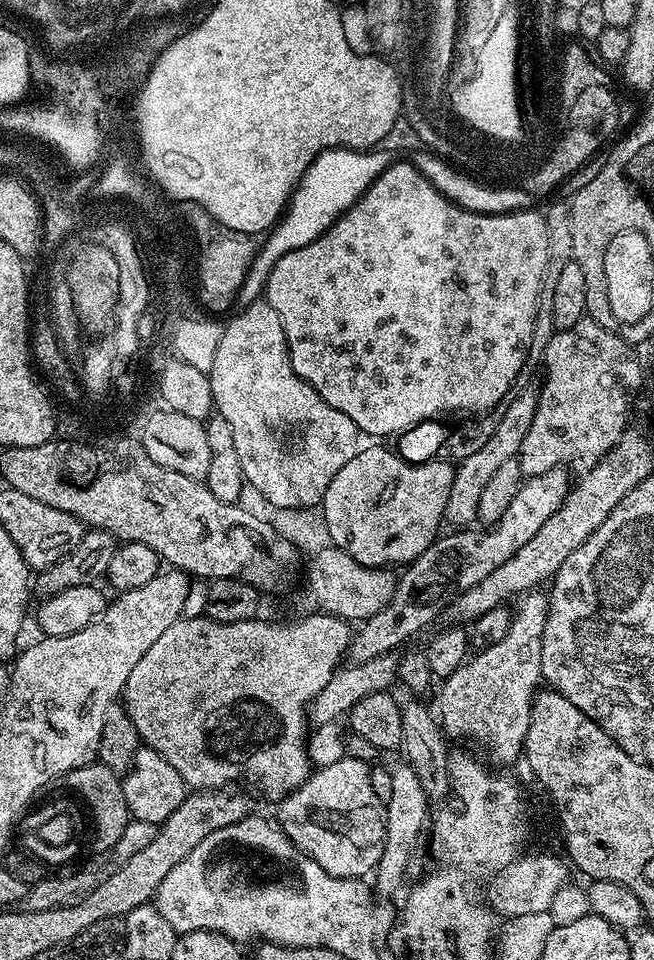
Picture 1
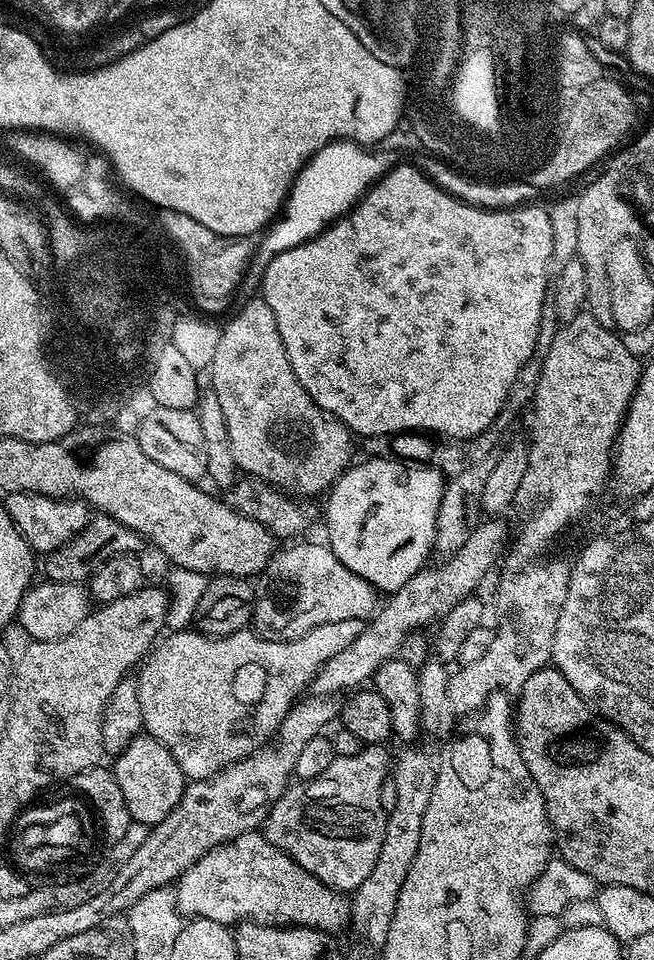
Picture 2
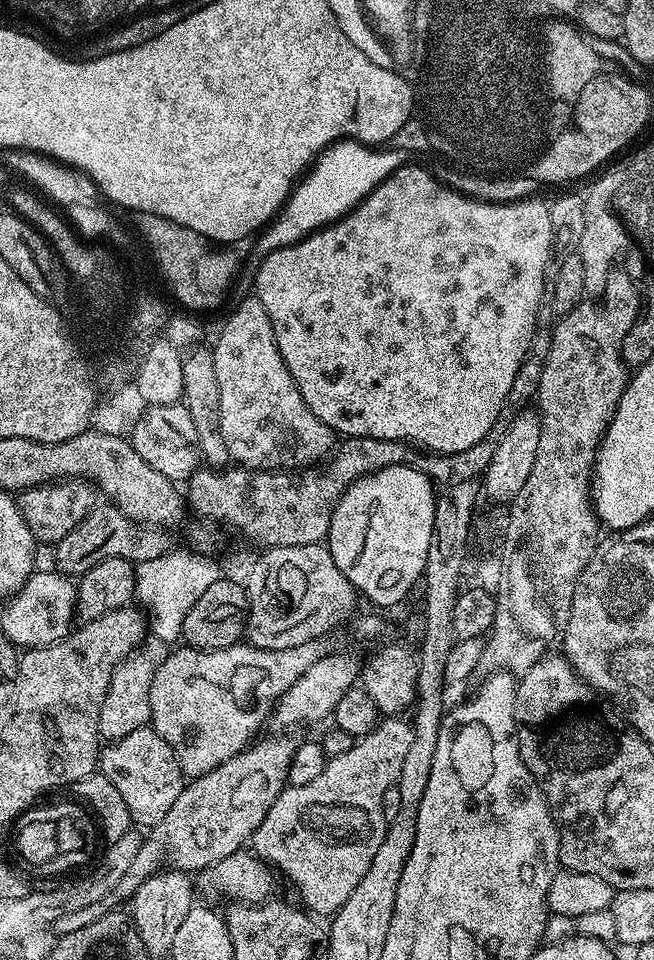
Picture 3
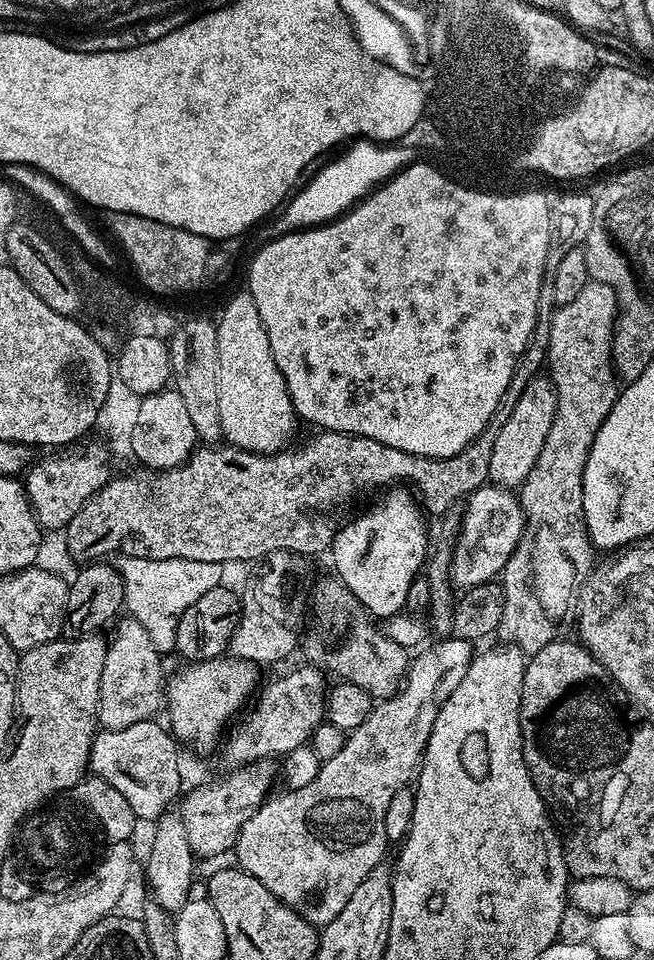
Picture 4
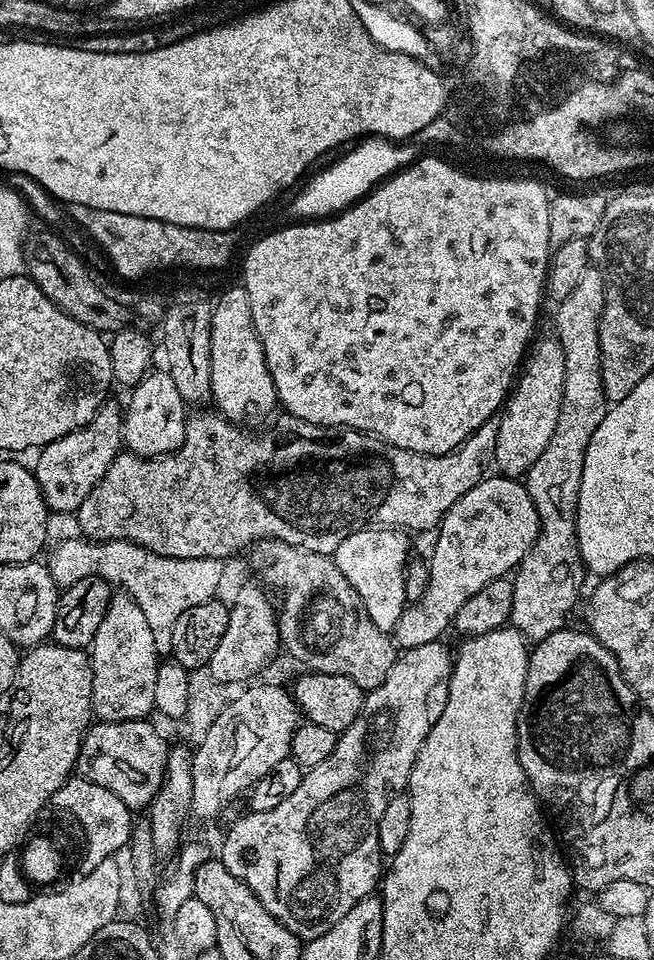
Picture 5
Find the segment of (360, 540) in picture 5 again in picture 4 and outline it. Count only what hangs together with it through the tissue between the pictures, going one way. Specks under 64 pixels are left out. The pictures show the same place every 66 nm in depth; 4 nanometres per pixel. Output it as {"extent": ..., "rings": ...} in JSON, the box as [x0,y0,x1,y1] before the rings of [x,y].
{"extent":[330,487,430,618],"rings":[[[393,487],[381,504],[374,505],[357,520],[349,519],[332,540],[330,557],[336,567],[335,575],[373,618],[405,611],[407,590],[412,580],[421,575],[430,552],[430,536],[424,533],[425,513],[417,497],[404,490]]]}

